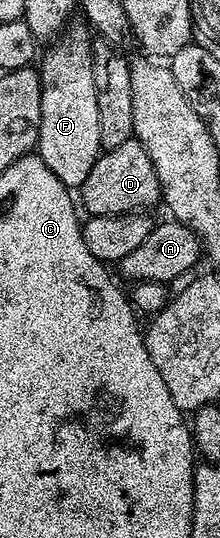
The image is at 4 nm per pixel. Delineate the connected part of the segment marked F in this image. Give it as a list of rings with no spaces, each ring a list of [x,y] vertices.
[[[70,24],[39,57],[41,122],[35,153],[51,167],[55,179],[70,187],[80,187],[85,182],[103,152],[99,139],[99,103],[95,99],[95,78],[91,75],[93,41],[88,24],[80,24]]]

